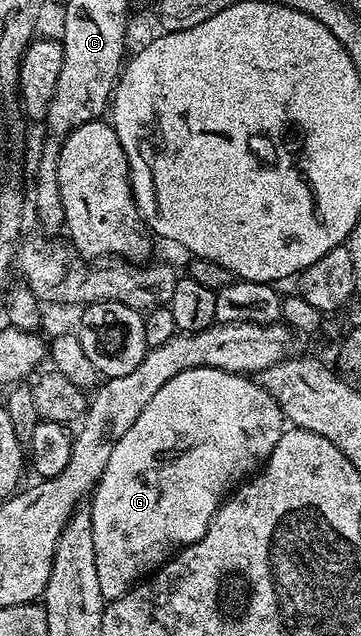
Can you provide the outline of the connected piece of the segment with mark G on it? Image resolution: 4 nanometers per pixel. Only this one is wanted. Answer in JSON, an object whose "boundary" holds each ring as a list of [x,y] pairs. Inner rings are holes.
{"boundary":[[[194,368],[169,378],[169,382],[165,382],[165,386],[161,386],[161,390],[153,394],[153,399],[147,403],[145,410],[141,410],[137,422],[133,422],[133,426],[129,426],[129,430],[125,430],[125,434],[121,434],[121,438],[113,446],[113,454],[109,454],[109,466],[105,466],[105,474],[101,474],[99,483],[96,484],[89,500],[93,518],[93,550],[97,550],[97,582],[101,585],[104,601],[110,602],[121,598],[130,588],[135,587],[144,578],[150,577],[180,548],[196,544],[207,533],[209,522],[215,517],[215,511],[221,507],[224,500],[228,499],[232,489],[244,483],[256,469],[267,463],[283,431],[285,431],[283,411],[279,409],[275,399],[250,375],[216,368]]]}

